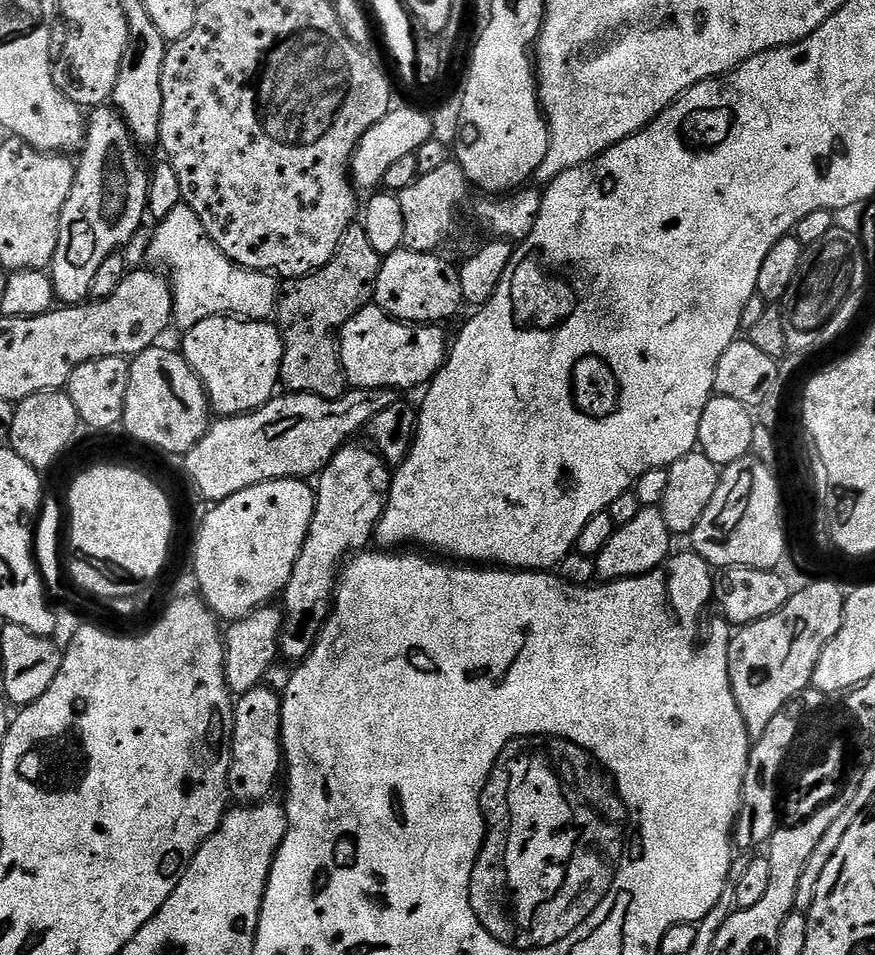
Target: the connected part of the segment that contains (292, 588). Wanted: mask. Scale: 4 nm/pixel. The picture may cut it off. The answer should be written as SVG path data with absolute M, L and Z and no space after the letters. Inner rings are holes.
M345 443L330 458L330 462L320 471L314 484L316 505L314 518L310 522L310 530L306 534L306 542L302 542L302 550L298 554L298 562L294 562L294 570L290 570L290 582L286 582L282 593L282 611L284 621L280 631L280 656L283 659L299 662L305 660L312 652L320 631L332 612L332 602L336 595L336 582L342 565L353 554L367 549L373 543L376 524L382 518L388 502L388 491L392 485L392 472L385 464L379 452L367 443Z

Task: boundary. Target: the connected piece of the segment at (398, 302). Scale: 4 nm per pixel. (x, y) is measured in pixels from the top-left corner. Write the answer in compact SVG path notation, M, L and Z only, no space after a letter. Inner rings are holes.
M401 250L383 257L376 283L375 303L388 315L409 326L439 325L464 304L457 265L447 264L440 254Z

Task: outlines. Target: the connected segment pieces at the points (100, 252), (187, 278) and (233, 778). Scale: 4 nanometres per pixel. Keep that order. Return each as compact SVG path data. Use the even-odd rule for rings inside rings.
M101 106L87 113L76 177L66 206L62 206L58 250L54 250L50 265L52 285L61 305L85 303L98 266L108 256L119 253L123 244L130 243L140 223L146 220L149 169L136 157L136 151L137 145L115 107Z
M181 202L166 214L155 225L152 232L152 241L148 244L148 256L161 269L166 270L166 275L172 286L172 324L180 327L180 330L187 330L198 326L206 318L215 316L234 316L245 320L267 320L271 321L276 314L276 298L278 295L278 280L267 272L255 272L249 268L238 266L214 246L214 242L206 234L202 222L198 222L198 214L190 210Z
M269 686L239 693L232 709L232 749L228 771L228 794L241 805L258 804L269 799L276 779L282 776L280 751L281 693Z

